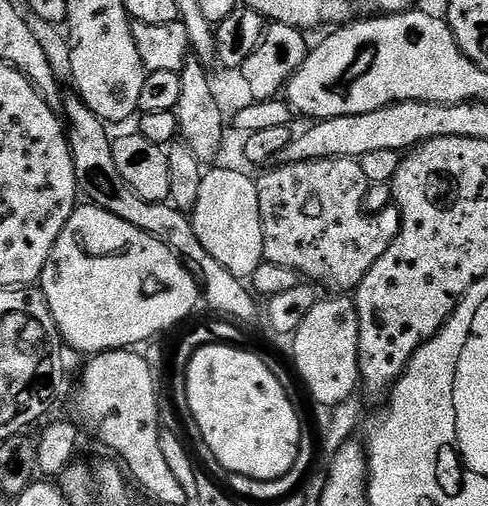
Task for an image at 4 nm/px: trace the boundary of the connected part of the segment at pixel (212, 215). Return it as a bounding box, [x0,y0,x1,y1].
[190,169,264,279]

